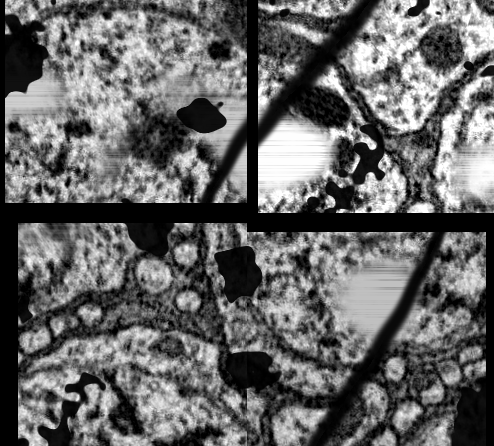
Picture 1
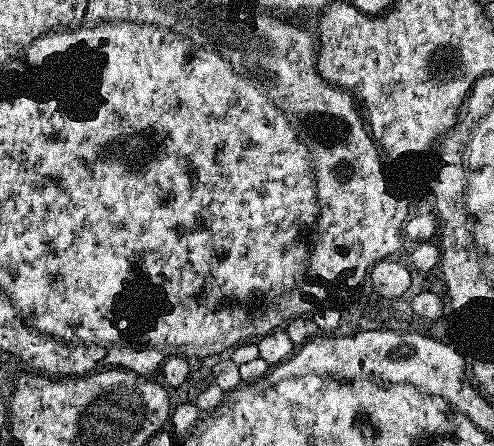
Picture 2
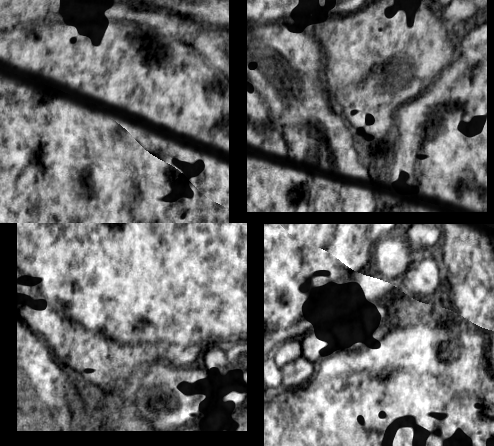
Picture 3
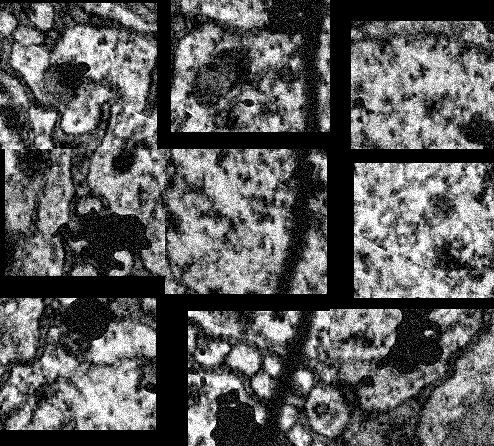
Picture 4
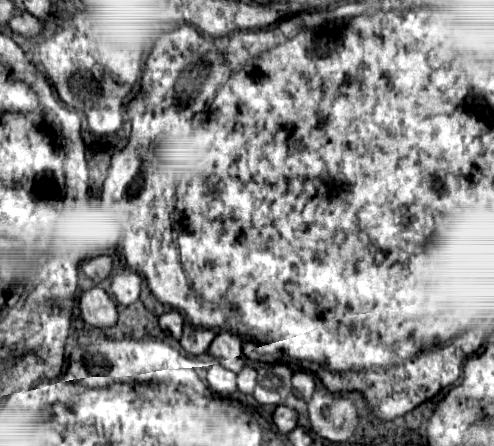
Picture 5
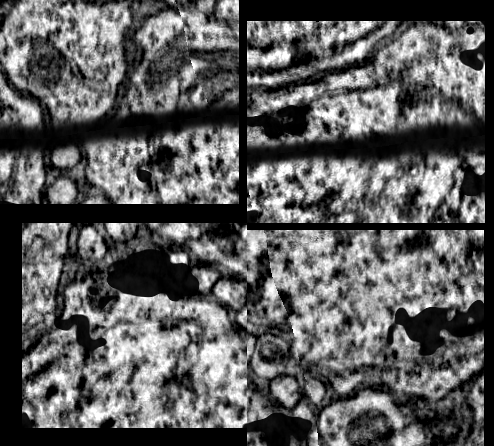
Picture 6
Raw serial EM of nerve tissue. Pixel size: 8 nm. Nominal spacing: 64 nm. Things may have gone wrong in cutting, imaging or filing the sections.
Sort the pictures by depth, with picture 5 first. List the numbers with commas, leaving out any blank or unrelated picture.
5, 4, 3, 6, 1, 2

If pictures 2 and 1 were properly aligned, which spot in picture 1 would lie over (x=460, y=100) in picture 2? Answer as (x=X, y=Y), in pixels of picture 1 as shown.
(x=461, y=83)

